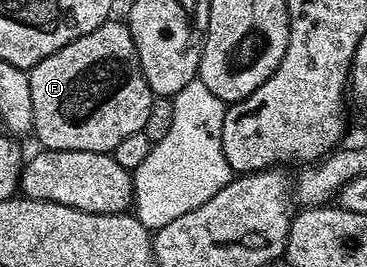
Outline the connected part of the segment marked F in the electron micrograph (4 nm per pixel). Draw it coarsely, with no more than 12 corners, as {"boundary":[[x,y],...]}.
{"boundary":[[123,21],[28,71],[46,150],[111,154],[154,97]]}

